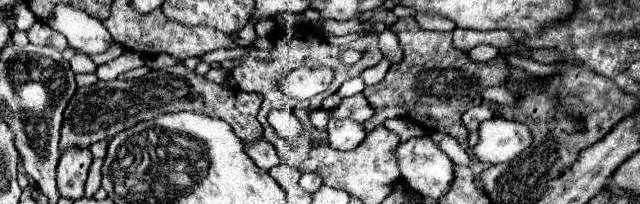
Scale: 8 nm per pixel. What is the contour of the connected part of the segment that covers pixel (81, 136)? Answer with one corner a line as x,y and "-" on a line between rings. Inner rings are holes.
179,61
177,65
165,67
165,69
157,69
157,71
149,71
145,77
133,79
133,81
97,81
91,87
79,87
75,97
71,97
65,113
63,113
63,129
61,129
61,141
59,141
59,151
69,149
71,145
75,145
75,149
87,149
89,145
93,145
95,141
109,141
111,137
115,137
117,133
121,133
127,127
133,127
139,121
147,121
153,119
157,115
163,113
179,113
179,111
193,111
193,113
205,113
207,117
217,117
227,121
233,131
241,137
243,143
253,143
263,139
263,127
257,121
257,113
261,107
261,95
257,93
245,93
245,91
235,91
233,87
223,87
217,85
213,81
207,81
205,75
195,73
193,69
187,69
183,61

